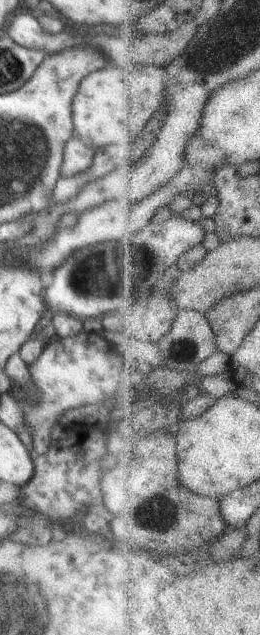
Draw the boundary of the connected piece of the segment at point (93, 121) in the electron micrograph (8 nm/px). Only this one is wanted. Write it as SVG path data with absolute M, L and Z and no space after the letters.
M157 65L103 68L81 80L72 102L74 134L93 134L93 147L114 145L130 148L148 128L166 100L169 68Z

